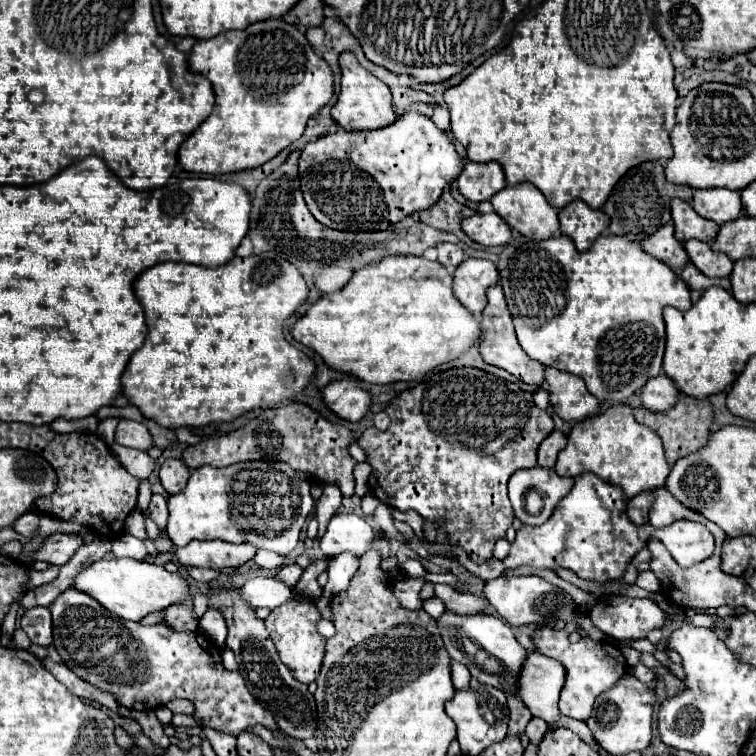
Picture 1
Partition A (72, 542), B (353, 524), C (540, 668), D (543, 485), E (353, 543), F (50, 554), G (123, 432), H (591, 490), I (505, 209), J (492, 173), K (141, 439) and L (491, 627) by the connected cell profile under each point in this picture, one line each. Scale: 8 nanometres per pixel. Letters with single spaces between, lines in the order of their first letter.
A F
B E
C
D
G K
H
I
J
L

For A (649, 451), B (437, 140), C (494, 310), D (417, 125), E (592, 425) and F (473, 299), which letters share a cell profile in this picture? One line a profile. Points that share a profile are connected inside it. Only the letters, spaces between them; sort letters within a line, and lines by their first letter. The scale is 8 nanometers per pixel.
A E
B D
C
F

